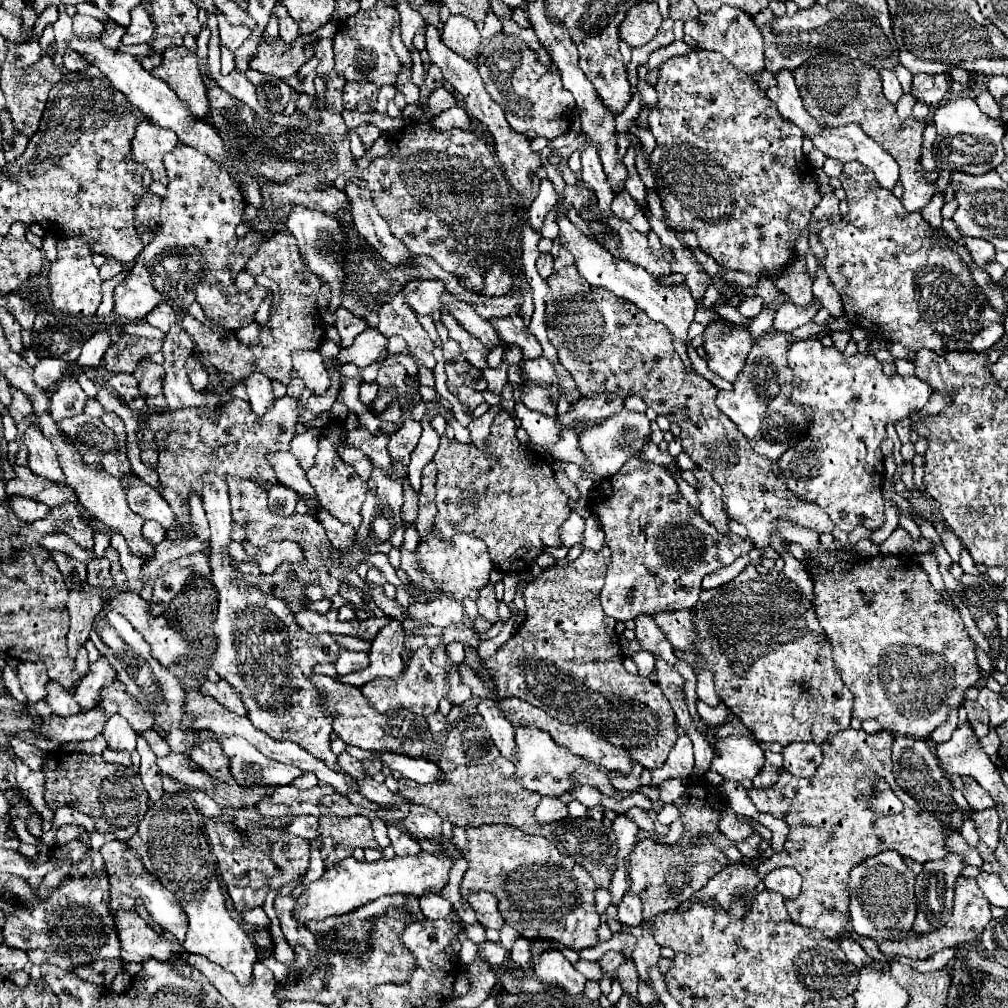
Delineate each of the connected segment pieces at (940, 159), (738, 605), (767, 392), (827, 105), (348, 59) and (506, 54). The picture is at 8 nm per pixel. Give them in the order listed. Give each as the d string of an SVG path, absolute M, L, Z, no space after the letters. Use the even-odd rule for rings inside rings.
M950 99L944 105L940 105L934 113L934 125L936 125L936 143L932 147L934 161L938 169L946 171L962 171L962 173L988 173L994 171L1002 159L1002 135L1006 133L1006 125L1000 119L992 119L980 111L974 99Z
M748 565L734 581L716 589L702 589L694 613L696 653L702 655L704 665L714 673L720 701L758 741L778 741L782 745L812 741L820 745L828 735L850 729L854 699L838 677L832 653L816 643L816 635L822 633L822 627L814 615L812 603L802 593L772 575L760 575L756 565Z
M768 333L766 337L756 339L752 351L748 353L746 365L734 383L734 389L718 391L716 395L718 409L744 433L748 443L754 447L754 453L770 461L776 461L786 449L794 447L808 425L802 411L788 403L792 393L792 371L786 363L788 347L790 335L786 333Z
M822 53L808 59L794 71L796 85L800 89L800 97L804 101L806 111L820 123L828 127L840 127L856 123L862 131L882 145L900 165L900 183L904 185L902 205L908 211L920 211L936 193L936 187L922 175L920 157L922 157L922 133L926 127L924 119L916 119L914 115L900 119L896 115L896 107L882 93L880 73L866 65L864 61L852 59L850 55L832 55Z
M382 1L374 3L370 11L358 11L356 15L346 17L338 25L338 33L334 37L334 69L338 75L346 81L370 81L374 85L394 83L402 67L400 59L390 47L390 35L396 25L400 25L398 11Z
M504 33L496 35L480 51L476 63L486 91L498 105L502 105L506 119L514 131L534 131L546 139L556 139L570 129L572 113L576 109L572 93L564 89L560 71L550 71L546 65L542 65L536 51L532 51L524 39Z

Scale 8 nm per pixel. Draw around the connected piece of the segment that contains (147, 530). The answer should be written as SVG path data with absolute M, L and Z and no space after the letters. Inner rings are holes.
M146 521L144 523L144 527L142 527L142 535L150 541L150 543L160 543L160 541L164 541L164 533L166 533L166 529L162 527L162 525L158 525L158 523L154 523L154 521Z

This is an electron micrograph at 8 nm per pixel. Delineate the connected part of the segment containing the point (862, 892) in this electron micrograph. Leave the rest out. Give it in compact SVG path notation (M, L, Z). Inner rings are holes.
M884 851L854 867L850 875L850 921L858 935L872 937L876 943L886 939L902 939L904 931L912 929L916 917L916 875L906 867L896 851Z

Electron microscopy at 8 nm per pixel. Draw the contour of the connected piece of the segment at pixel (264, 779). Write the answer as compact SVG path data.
M214 735L220 743L224 753L230 759L230 773L232 777L242 785L242 787L254 787L254 785L290 785L294 779L298 779L300 775L304 775L302 769L292 767L292 765L284 765L278 763L274 759L264 757L256 747L252 747L246 739L234 735L234 737L226 737L226 735Z

